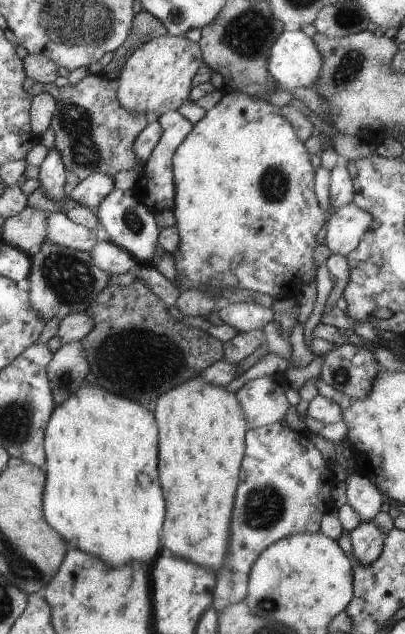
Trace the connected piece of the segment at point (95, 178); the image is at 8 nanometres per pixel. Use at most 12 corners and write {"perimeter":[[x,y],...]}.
{"perimeter":[[94,172],[69,194],[81,205],[99,206],[114,189],[108,174]]}

